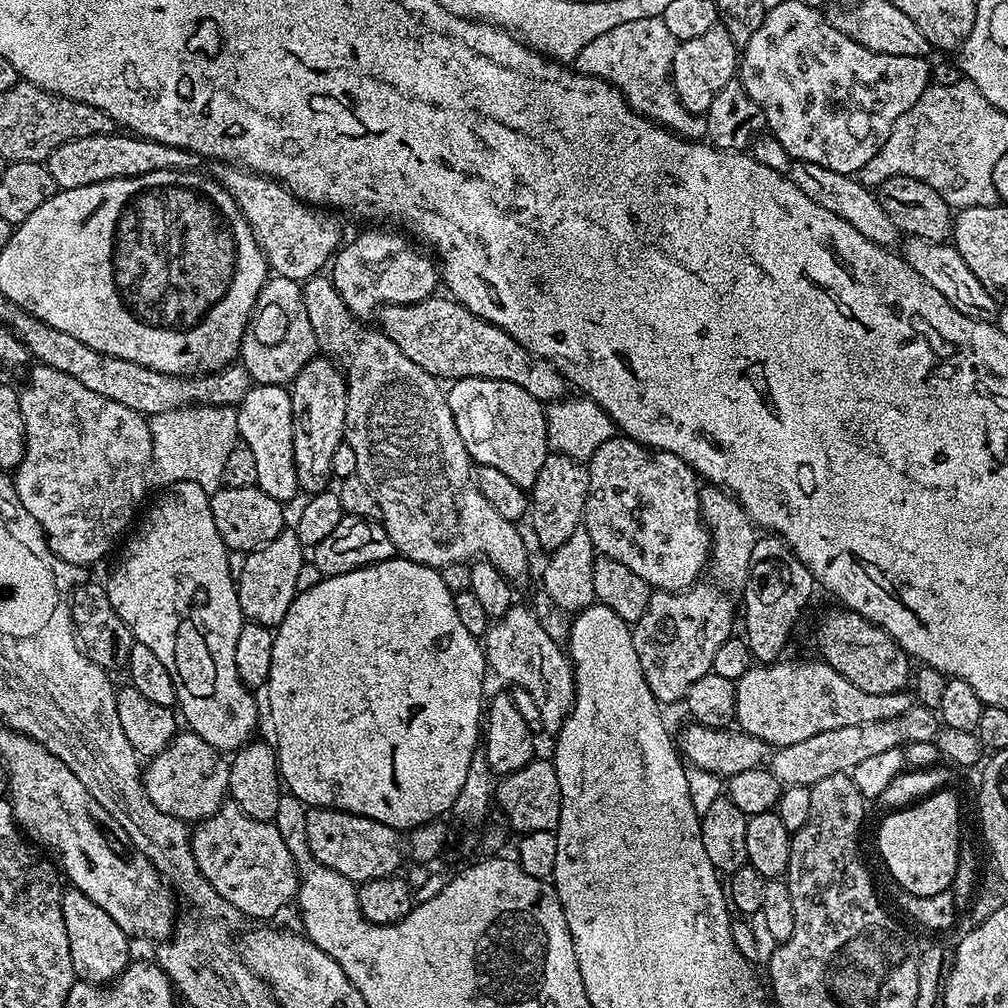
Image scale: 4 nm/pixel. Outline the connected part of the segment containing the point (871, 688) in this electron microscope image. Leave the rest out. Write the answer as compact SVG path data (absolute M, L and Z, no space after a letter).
M836 606L820 620L816 628L816 644L820 647L823 663L829 664L842 678L846 678L858 690L871 696L889 696L904 692L914 676L914 664L907 652L886 634L878 624L872 624L857 612Z

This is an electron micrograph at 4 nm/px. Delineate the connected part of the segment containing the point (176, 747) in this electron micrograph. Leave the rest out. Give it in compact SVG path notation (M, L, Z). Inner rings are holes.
M190 730L177 731L174 739L157 756L147 761L142 772L144 792L162 810L162 814L170 814L185 822L199 822L213 816L229 799L228 794L228 765L229 761L210 742L198 738Z

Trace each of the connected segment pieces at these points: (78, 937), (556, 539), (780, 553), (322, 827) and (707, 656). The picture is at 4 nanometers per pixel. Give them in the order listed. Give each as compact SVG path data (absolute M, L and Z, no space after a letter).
M65 887L61 891L60 901L62 922L66 922L66 938L70 938L70 962L74 962L77 980L84 980L87 984L110 984L118 979L122 970L130 963L130 955L128 956L130 937L122 930L122 926L118 926L118 922L114 922L114 918L110 918L110 914L106 914L106 910L98 906L98 902L86 898L86 894L82 894L76 888Z
M550 452L543 460L534 486L530 489L528 521L537 540L548 552L555 551L581 527L586 498L589 494L589 474L587 465L568 455Z
M761 535L750 554L750 562L752 564L748 568L748 576L742 585L742 632L748 641L748 650L753 661L761 665L775 664L783 657L780 655L783 654L804 607L811 602L812 588L815 589L817 583L782 536Z
M308 808L306 842L315 860L357 886L374 878L393 875L399 869L396 867L400 864L400 848L402 852L401 833L382 822L374 822L374 818L337 808Z
M697 582L682 592L653 591L646 614L632 628L634 651L638 653L638 662L642 662L646 686L650 686L661 705L683 701L690 686L712 670L714 653L722 642L734 635L732 623L738 620L737 605L732 605L722 585L704 583Z

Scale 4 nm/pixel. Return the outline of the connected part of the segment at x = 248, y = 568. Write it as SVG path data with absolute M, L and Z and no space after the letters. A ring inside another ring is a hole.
M285 530L278 534L278 538L274 538L274 542L266 542L266 546L247 553L243 560L244 565L238 568L236 580L240 612L245 621L275 629L282 618L286 618L286 610L290 610L296 597L298 570L302 570L306 562L304 543L295 530Z

